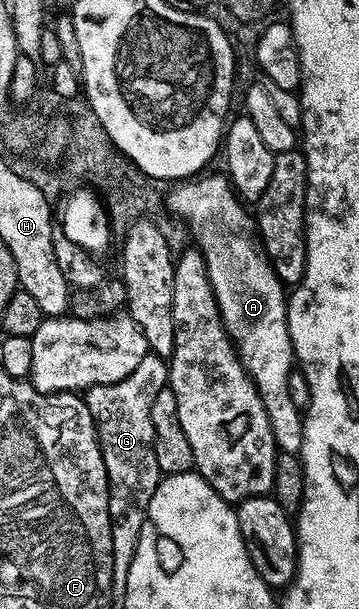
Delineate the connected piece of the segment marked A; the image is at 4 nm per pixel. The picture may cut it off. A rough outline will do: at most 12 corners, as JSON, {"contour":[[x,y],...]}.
{"contour":[[223,173],[166,210],[204,257],[277,451],[299,455],[286,287]]}

